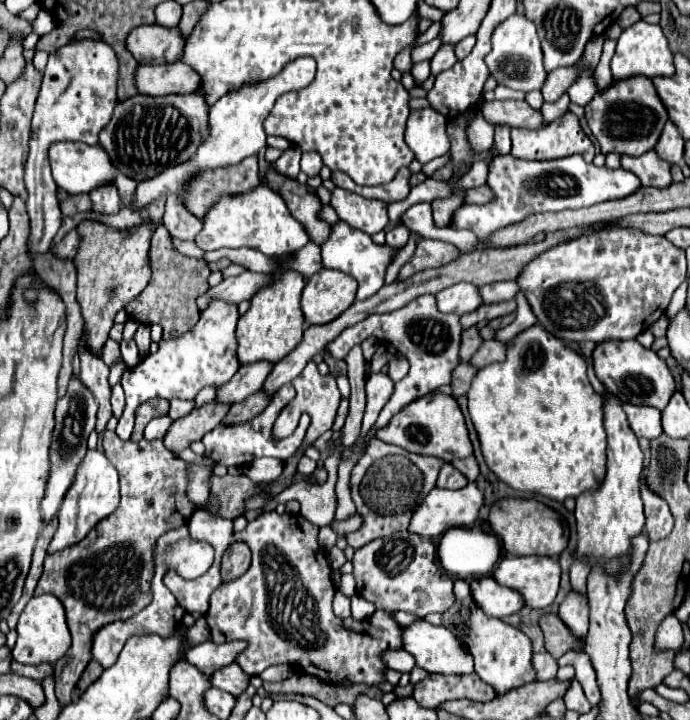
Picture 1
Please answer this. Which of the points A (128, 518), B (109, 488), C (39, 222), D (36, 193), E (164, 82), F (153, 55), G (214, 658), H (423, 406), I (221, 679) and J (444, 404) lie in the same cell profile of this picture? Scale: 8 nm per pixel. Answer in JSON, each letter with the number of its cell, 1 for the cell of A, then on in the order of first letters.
{"A":1,"B":2,"C":3,"D":3,"E":4,"F":5,"G":6,"H":7,"I":8,"J":7}

